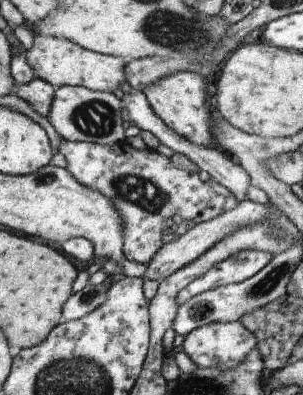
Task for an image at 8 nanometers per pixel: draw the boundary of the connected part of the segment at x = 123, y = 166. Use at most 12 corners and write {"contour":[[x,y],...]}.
{"contour":[[62,139],[75,180],[122,216],[123,260],[148,264],[180,216],[239,203],[155,147]]}

